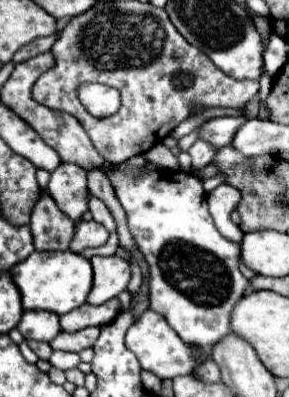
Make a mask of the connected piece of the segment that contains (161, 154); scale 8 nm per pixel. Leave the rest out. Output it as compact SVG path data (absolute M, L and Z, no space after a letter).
M162 143L154 145L154 147L146 153L146 159L148 159L150 163L154 163L156 167L160 167L160 169L178 171L178 161L176 161L176 157L174 157L174 155L168 151L168 147L164 147Z

